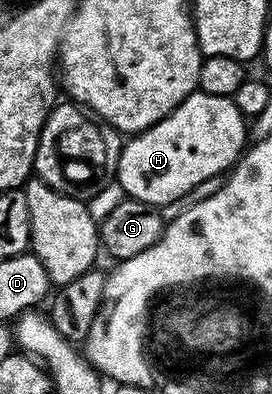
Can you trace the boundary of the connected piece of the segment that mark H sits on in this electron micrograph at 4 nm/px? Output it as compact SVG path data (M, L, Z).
M197 89L187 95L165 119L131 136L121 146L115 178L120 179L120 187L127 198L163 205L190 193L190 189L194 189L194 185L202 185L202 181L223 176L245 150L244 135L246 139L245 116L240 114L240 110L232 104L231 99L214 97Z

